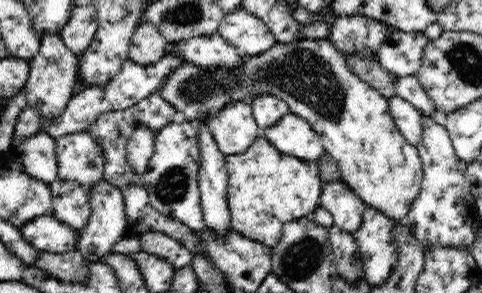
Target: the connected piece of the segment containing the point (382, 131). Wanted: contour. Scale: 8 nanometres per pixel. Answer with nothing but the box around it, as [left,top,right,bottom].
[156,38,423,221]

